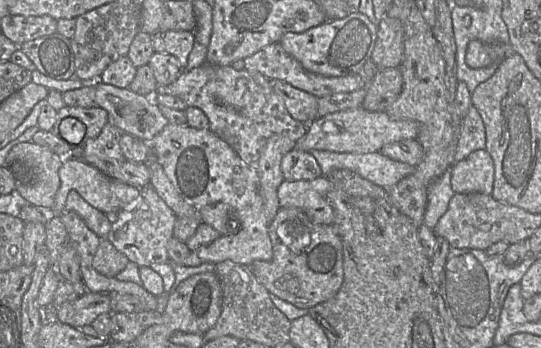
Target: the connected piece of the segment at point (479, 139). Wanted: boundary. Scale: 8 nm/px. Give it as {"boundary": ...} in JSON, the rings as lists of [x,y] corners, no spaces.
{"boundary":[[[472,104],[462,118],[462,130],[455,153],[455,162],[465,159],[473,151],[480,149],[486,149],[485,126],[480,113]]]}

